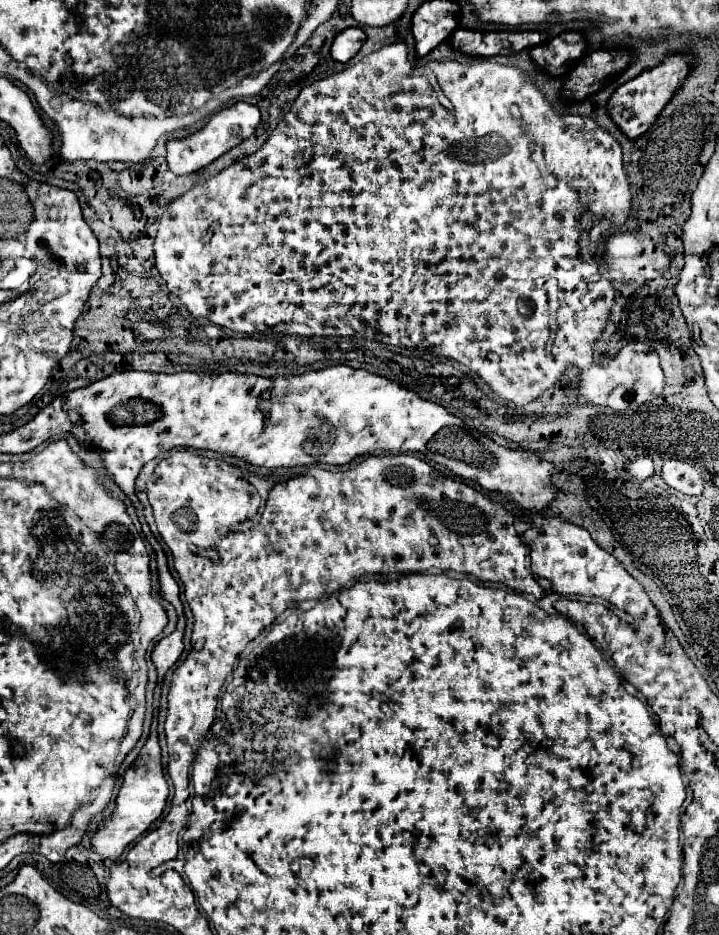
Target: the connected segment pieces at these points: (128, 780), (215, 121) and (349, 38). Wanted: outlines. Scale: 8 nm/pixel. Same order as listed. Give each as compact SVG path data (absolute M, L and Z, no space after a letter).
M151 728L151 736L147 738L145 746L143 746L143 754L149 758L147 764L137 766L137 768L129 768L125 772L125 782L117 794L117 804L113 814L97 828L97 836L91 838L91 846L93 850L107 858L117 862L123 854L123 850L139 836L143 834L163 812L165 804L167 804L167 796L169 796L169 786L167 780L163 776L163 766L161 766L161 746L157 740L157 728Z
M237 102L217 114L211 116L211 120L197 132L185 136L185 138L177 138L177 140L167 140L165 148L167 148L167 164L169 170L173 174L191 174L197 172L201 168L205 168L207 164L211 164L215 158L219 158L221 154L229 152L231 148L235 148L237 144L241 144L245 138L249 138L255 128L261 122L261 114L259 108L247 102Z
M357 26L355 28L345 28L333 40L333 46L331 46L333 60L337 60L337 62L351 60L359 52L359 48L363 46L363 42L365 42L363 28L357 28Z

